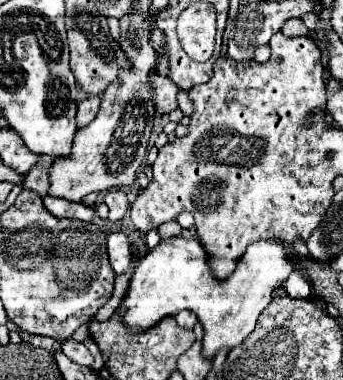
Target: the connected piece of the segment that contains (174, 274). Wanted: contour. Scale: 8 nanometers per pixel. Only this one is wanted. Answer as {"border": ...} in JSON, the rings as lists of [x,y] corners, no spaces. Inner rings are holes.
{"border":[[[169,237],[159,241],[135,267],[129,291],[119,305],[119,315],[123,315],[129,329],[143,331],[161,321],[161,317],[189,309],[205,329],[203,357],[213,361],[217,351],[231,351],[249,337],[261,311],[271,303],[273,291],[283,285],[291,271],[295,271],[295,261],[279,237],[253,241],[227,279],[215,279],[209,255],[197,237]]]}

